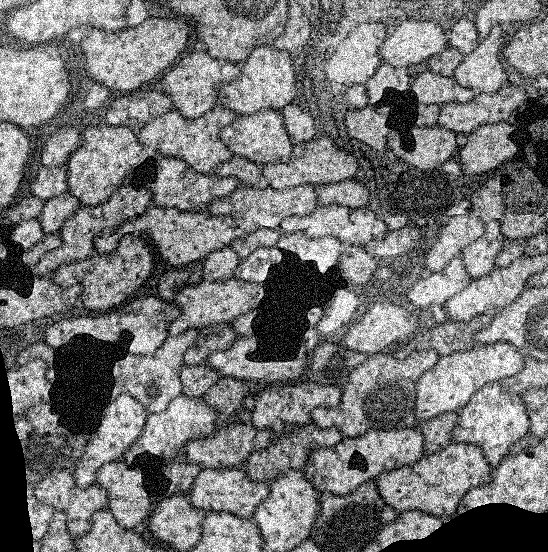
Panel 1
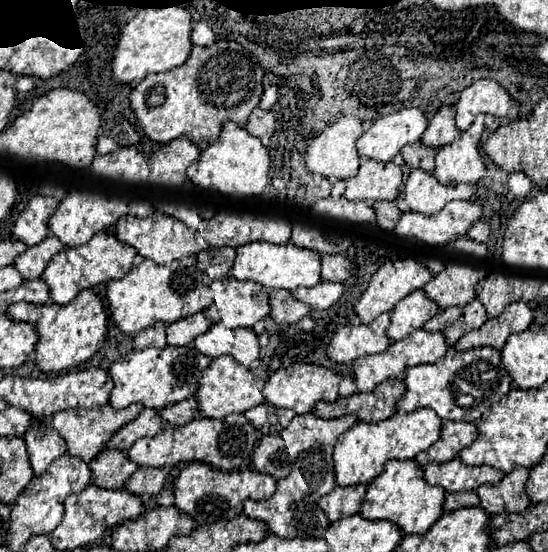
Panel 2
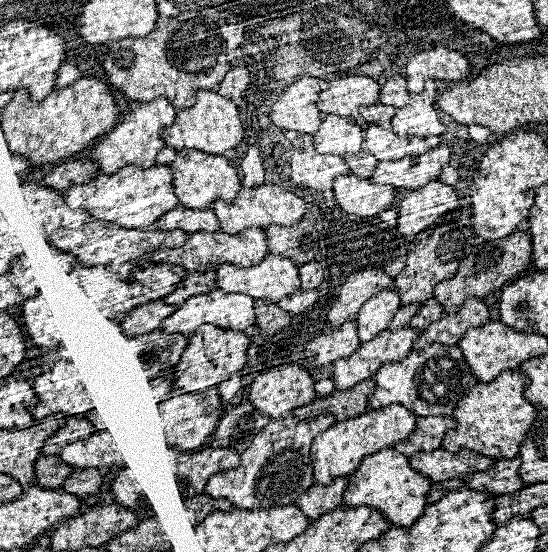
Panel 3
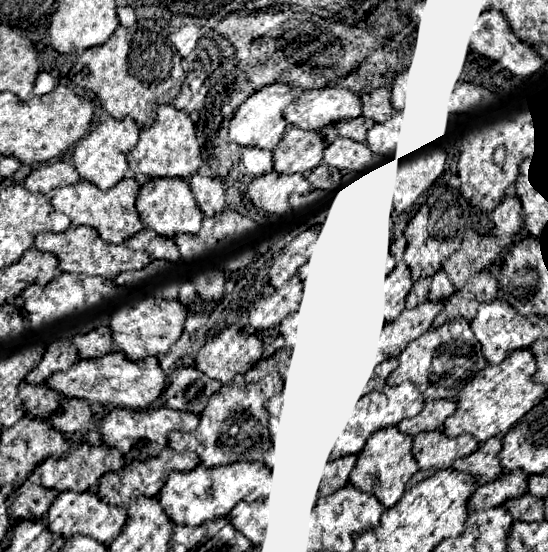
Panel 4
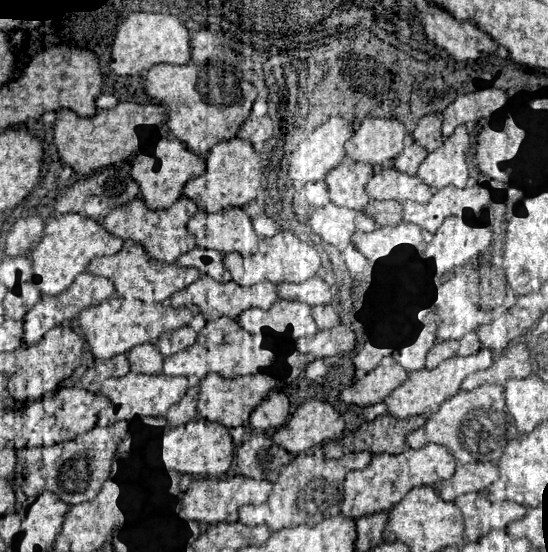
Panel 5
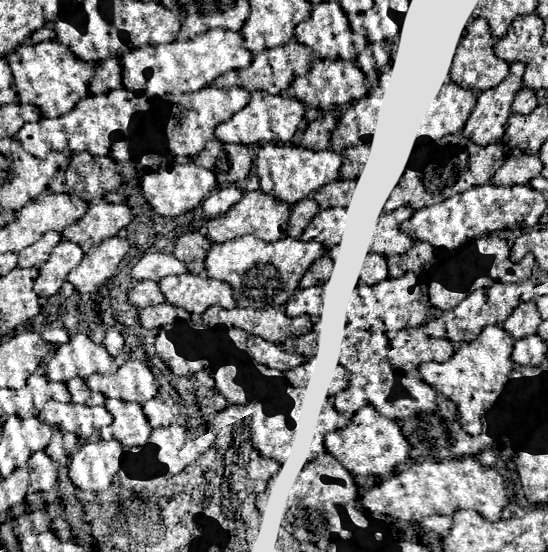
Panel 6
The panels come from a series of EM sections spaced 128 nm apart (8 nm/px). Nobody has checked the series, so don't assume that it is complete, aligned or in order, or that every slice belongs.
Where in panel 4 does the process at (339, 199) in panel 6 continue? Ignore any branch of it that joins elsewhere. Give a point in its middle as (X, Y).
(58, 356)

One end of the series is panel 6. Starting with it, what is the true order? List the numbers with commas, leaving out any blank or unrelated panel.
6, 5, 1, 4, 3, 2

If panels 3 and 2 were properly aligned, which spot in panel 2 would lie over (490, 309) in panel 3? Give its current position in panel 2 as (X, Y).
(545, 314)

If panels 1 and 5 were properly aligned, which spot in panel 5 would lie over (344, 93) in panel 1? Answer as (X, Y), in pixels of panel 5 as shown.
(300, 190)

